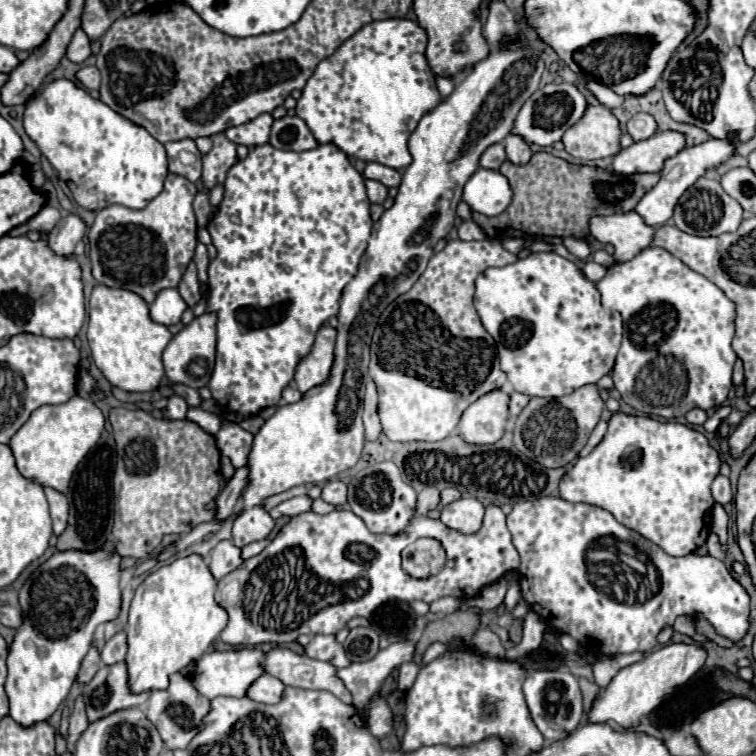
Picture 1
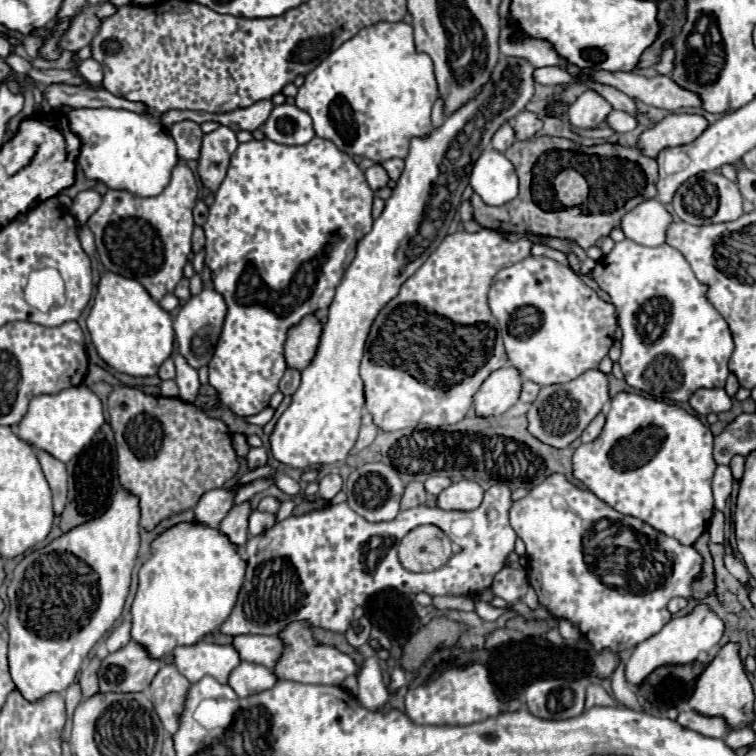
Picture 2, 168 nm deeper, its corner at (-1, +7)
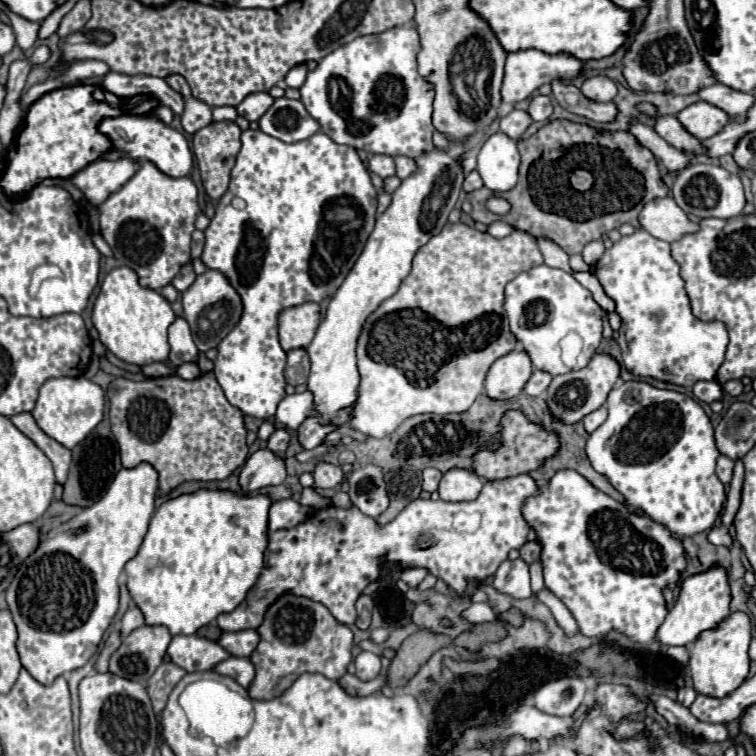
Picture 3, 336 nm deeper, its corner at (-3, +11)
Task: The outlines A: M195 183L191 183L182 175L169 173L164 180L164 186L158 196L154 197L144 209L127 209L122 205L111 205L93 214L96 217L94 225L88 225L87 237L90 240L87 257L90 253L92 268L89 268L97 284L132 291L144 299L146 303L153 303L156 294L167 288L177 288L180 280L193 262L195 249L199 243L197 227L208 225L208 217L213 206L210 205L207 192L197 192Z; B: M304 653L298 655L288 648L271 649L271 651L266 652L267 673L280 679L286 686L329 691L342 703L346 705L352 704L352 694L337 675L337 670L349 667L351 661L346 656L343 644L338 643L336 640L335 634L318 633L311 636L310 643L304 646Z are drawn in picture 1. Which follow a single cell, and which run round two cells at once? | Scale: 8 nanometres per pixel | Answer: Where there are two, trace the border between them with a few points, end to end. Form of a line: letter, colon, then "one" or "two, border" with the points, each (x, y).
A: two, border (197, 192), (192, 202), (197, 226)
B: two, border (304, 655), (309, 658), (327, 661), (336, 670)

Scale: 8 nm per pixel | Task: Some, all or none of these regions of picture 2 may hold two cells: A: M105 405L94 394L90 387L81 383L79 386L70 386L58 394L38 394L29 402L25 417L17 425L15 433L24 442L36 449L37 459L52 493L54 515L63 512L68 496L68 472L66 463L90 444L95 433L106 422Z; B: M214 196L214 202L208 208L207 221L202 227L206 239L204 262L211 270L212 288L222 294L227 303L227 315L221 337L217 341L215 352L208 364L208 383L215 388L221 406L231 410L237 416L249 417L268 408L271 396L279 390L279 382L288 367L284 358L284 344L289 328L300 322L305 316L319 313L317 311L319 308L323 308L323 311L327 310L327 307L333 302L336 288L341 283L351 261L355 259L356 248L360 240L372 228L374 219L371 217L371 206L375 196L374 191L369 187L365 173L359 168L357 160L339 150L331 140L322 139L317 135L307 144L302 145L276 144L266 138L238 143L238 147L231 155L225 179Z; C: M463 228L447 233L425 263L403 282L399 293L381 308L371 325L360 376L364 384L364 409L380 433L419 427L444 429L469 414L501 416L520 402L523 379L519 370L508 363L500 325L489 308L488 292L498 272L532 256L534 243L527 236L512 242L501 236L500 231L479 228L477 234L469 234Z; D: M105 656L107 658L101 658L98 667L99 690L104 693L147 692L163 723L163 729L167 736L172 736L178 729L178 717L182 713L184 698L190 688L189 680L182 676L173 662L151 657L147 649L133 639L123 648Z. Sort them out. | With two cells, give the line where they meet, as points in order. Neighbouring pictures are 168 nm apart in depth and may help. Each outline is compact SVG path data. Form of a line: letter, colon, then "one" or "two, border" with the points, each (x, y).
A: two, border (36, 449), (44, 449), (65, 463)
B: one
C: two, border (508, 364), (495, 369), (480, 384), (473, 396), (471, 413)
D: two, border (166, 661), (152, 678), (146, 689), (147, 691)

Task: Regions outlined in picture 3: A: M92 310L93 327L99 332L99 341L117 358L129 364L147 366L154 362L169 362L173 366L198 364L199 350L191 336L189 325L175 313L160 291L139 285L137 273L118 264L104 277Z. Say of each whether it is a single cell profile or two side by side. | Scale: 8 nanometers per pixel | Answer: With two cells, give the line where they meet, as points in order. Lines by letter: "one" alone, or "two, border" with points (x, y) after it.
A: two, border (178, 315), (168, 326), (168, 358)

